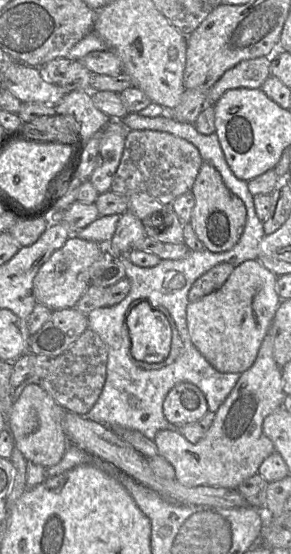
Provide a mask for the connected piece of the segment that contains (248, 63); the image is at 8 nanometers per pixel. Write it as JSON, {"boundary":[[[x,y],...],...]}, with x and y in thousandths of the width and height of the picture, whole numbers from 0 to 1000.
{"boundary":[[[897,101],[821,112],[773,128],[759,141],[715,162],[698,197],[735,190],[784,162],[832,157],[897,159],[928,135],[928,101]]]}

